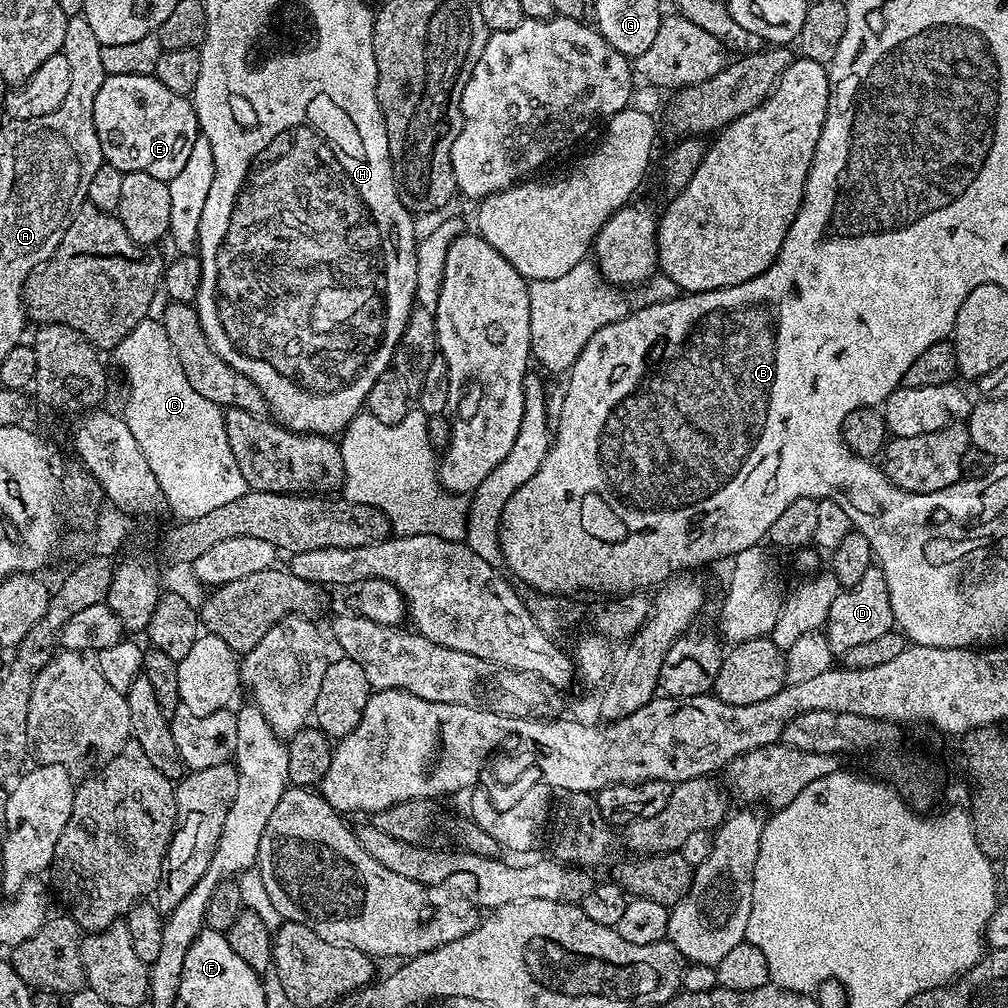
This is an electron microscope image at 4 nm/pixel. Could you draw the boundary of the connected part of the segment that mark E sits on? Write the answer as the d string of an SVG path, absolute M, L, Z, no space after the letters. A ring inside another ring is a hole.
M142 74L105 76L98 90L98 98L94 98L94 130L98 130L98 142L110 166L122 173L142 171L164 181L172 180L174 174L179 174L182 166L186 166L186 158L190 158L190 150L194 150L198 135L196 110L191 99L174 94L174 90L166 90L166 86L162 86L155 75Z

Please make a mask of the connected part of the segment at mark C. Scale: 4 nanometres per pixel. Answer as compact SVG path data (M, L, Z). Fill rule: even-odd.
M151 318L138 322L138 326L134 326L114 349L114 356L117 366L128 379L128 401L122 409L124 421L130 426L130 434L134 434L138 446L142 446L142 454L146 454L154 478L158 478L158 486L170 512L172 508L181 521L193 520L202 518L202 514L210 514L210 510L217 506L226 506L226 502L234 502L234 498L242 498L249 487L242 478L242 470L238 470L238 462L234 462L230 442L226 439L225 409L210 402L210 398L202 398L202 394L186 382L182 362L178 362L178 354L174 354L174 346L170 346L170 338L166 338L163 323Z

